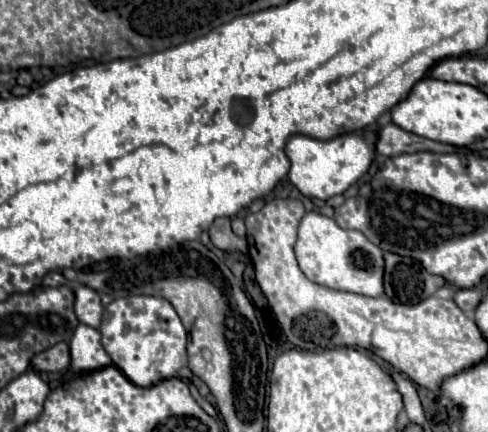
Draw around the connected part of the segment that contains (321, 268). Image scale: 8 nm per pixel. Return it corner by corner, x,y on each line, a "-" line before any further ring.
310,211
304,215
298,227
298,241
294,245
294,253
302,273
324,287
338,291
362,293
368,297
382,295
380,275
384,275
384,259
382,249
366,239
360,231
342,229
332,217
326,217
318,211

